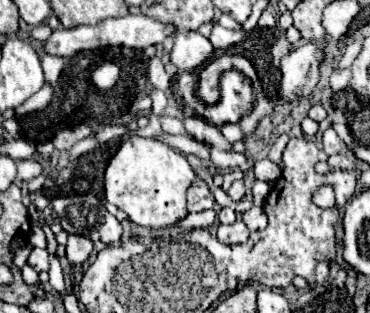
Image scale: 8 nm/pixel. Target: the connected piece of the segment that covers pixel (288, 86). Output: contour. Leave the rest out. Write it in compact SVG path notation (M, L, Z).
M306 42L286 54L280 66L280 100L298 100L310 96L320 80L322 60L324 50L318 46L318 42Z

